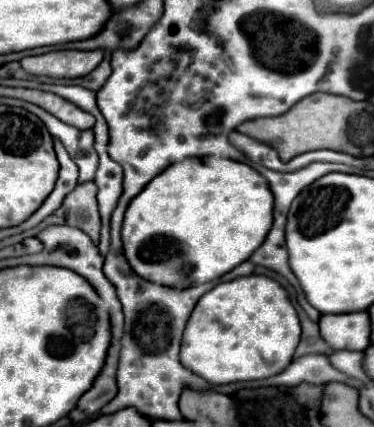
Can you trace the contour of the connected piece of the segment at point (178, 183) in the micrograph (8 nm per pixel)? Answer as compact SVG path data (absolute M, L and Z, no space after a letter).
M218 156L186 158L160 172L130 202L120 232L124 258L128 264L132 264L132 270L140 278L160 286L182 290L192 284L212 282L246 262L250 254L264 242L272 226L272 206L274 198L268 182L248 164Z

